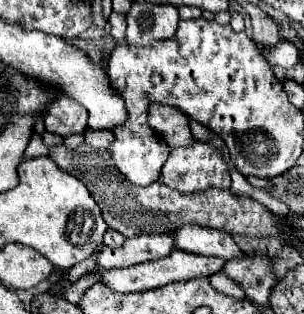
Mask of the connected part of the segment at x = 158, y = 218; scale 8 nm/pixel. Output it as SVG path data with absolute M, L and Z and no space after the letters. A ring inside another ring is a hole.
M64 141L52 145L48 157L62 171L86 183L90 195L102 209L102 217L106 219L108 227L122 233L126 239L138 237L138 235L150 235L150 233L176 231L178 227L184 227L184 223L198 223L200 227L224 229L230 235L242 235L242 237L252 237L252 239L254 237L282 239L282 233L276 227L274 217L266 207L250 199L238 199L230 191L208 187L206 191L182 195L166 187L162 181L154 181L148 187L138 187L134 183L128 183L126 177L122 177L120 171L114 169L112 161L108 159L108 153L100 155L96 151L90 151L90 153L68 151Z

